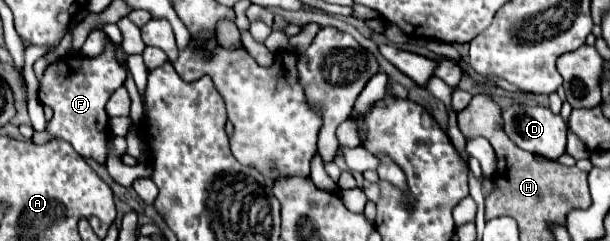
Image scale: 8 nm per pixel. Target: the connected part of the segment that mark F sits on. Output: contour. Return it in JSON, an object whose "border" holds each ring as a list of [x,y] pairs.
{"border":[[[113,44],[107,46],[107,52],[103,56],[97,56],[95,60],[87,60],[87,56],[69,56],[57,64],[49,64],[45,70],[45,76],[41,78],[41,88],[39,88],[39,100],[45,106],[53,108],[53,118],[49,120],[49,134],[53,138],[69,142],[83,158],[95,158],[97,162],[107,160],[107,112],[105,104],[111,98],[111,94],[123,86],[125,82],[125,70],[117,64]]]}

